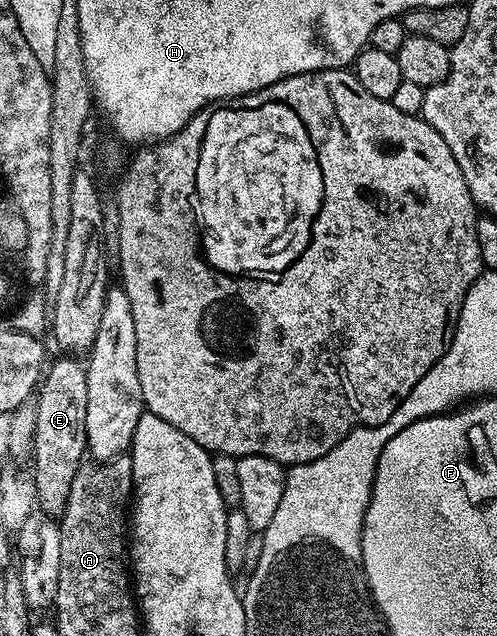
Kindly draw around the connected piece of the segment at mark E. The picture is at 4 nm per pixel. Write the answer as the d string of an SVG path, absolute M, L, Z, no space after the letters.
M66 354L54 365L45 369L36 388L36 399L32 404L36 426L34 427L34 472L37 507L46 511L50 518L61 517L68 502L68 490L72 488L72 478L84 463L86 447L86 411L88 410L88 382L86 365L81 359Z

